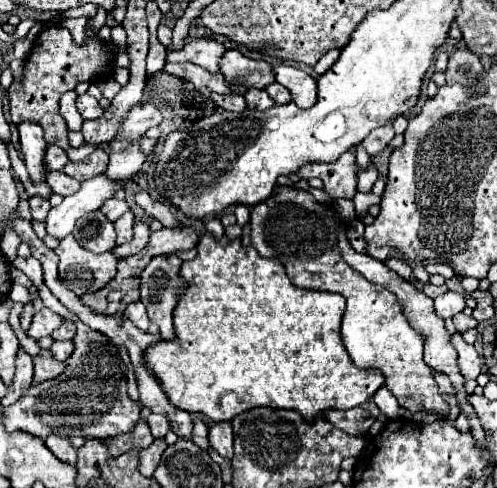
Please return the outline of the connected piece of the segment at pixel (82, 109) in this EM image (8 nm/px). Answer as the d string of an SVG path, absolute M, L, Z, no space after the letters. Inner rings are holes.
M88 93L76 97L76 109L78 109L78 113L80 113L84 119L98 119L98 117L102 117L102 113L104 113L104 109L102 109L100 103L98 103L98 99L94 99L94 97L88 95Z

